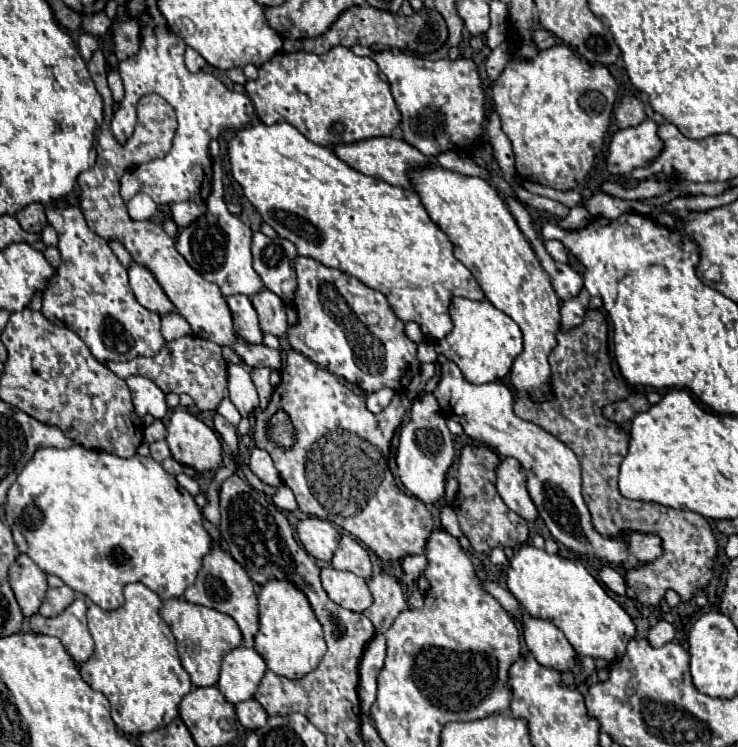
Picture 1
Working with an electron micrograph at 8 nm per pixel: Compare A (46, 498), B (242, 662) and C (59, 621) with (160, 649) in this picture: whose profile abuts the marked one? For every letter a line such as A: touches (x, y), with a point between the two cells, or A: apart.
A: touches (123, 596)
B: apart
C: touches (90, 634)

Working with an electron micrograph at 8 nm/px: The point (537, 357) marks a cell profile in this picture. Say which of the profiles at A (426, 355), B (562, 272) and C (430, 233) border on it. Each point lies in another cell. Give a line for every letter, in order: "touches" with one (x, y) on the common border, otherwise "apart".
A: apart
B: touches (546, 273)
C: touches (450, 243)

